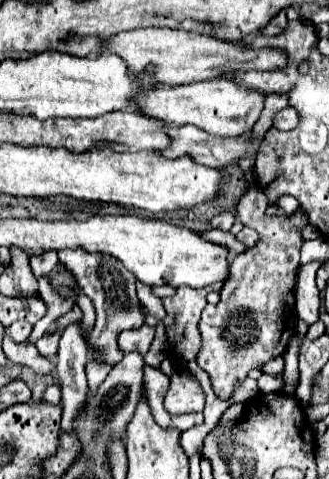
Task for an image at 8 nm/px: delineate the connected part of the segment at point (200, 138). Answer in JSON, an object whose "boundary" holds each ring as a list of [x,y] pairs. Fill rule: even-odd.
{"boundary":[[[194,125],[170,127],[168,135],[172,137],[172,147],[162,151],[164,157],[174,159],[180,155],[190,155],[194,161],[218,169],[238,163],[238,159],[246,157],[246,151],[252,143],[252,135],[222,139]]]}

